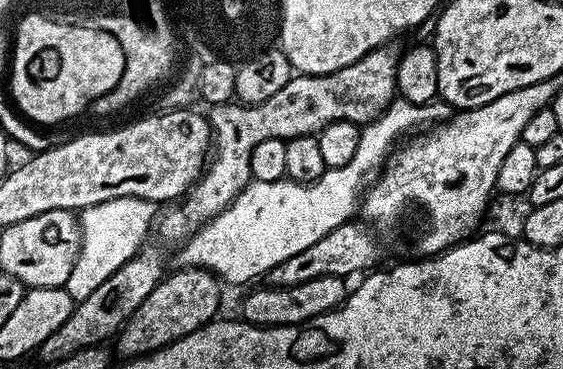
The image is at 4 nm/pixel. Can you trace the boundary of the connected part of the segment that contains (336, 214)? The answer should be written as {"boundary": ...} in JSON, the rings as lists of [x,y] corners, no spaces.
{"boundary":[[[399,97],[393,99],[384,114],[378,116],[373,123],[363,124],[358,141],[358,153],[354,153],[354,161],[350,161],[350,165],[329,167],[324,172],[324,176],[313,183],[293,183],[287,177],[278,181],[245,182],[242,193],[234,197],[231,205],[204,224],[183,244],[183,262],[189,267],[203,267],[204,270],[212,272],[213,275],[223,280],[225,284],[248,283],[251,279],[258,278],[259,275],[260,278],[267,276],[268,272],[274,269],[274,265],[286,261],[286,257],[294,257],[294,253],[302,253],[302,249],[310,249],[314,241],[326,237],[326,233],[330,233],[338,225],[349,222],[353,218],[352,210],[355,207],[357,210],[361,202],[362,188],[369,182],[368,174],[372,170],[375,172],[383,168],[390,152],[397,146],[396,138],[399,135],[411,136],[417,129],[424,129],[429,125],[436,125],[447,120],[449,115],[450,108],[443,101],[411,103]]]}

